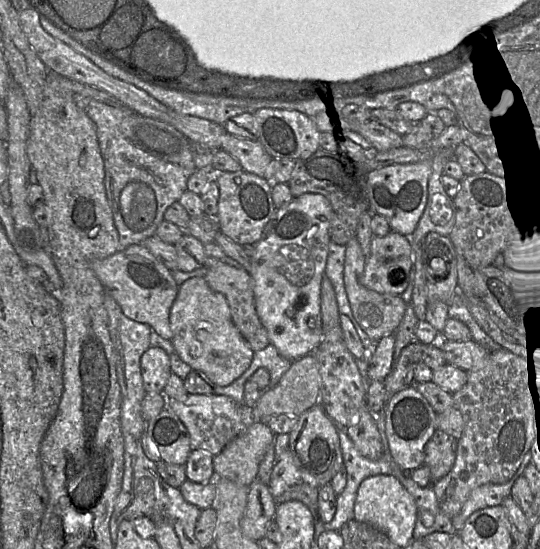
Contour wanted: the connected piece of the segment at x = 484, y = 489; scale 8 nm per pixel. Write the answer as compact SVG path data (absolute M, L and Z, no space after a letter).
M515 480L504 484L485 484L474 489L460 511L452 518L455 530L460 531L465 521L475 511L501 505L503 500L510 495Z

